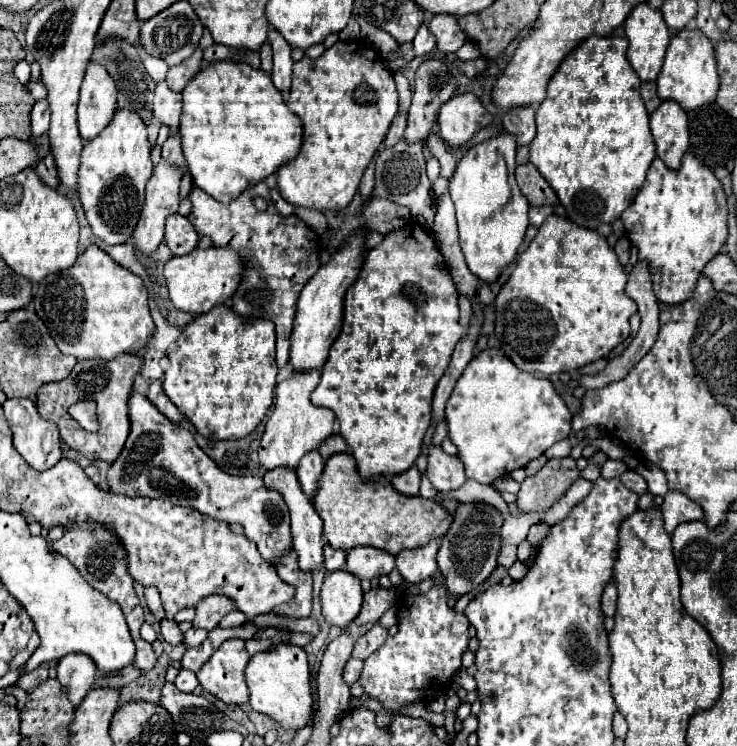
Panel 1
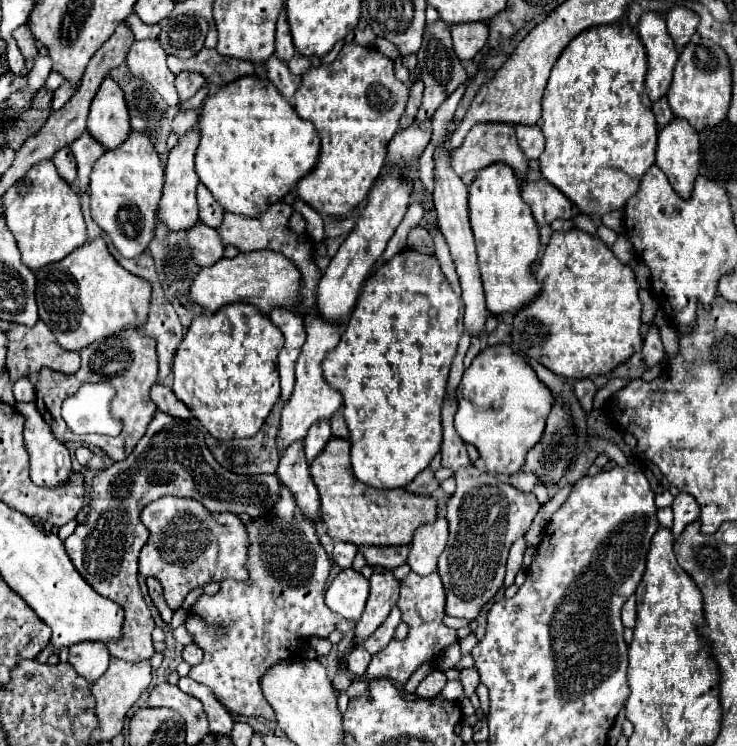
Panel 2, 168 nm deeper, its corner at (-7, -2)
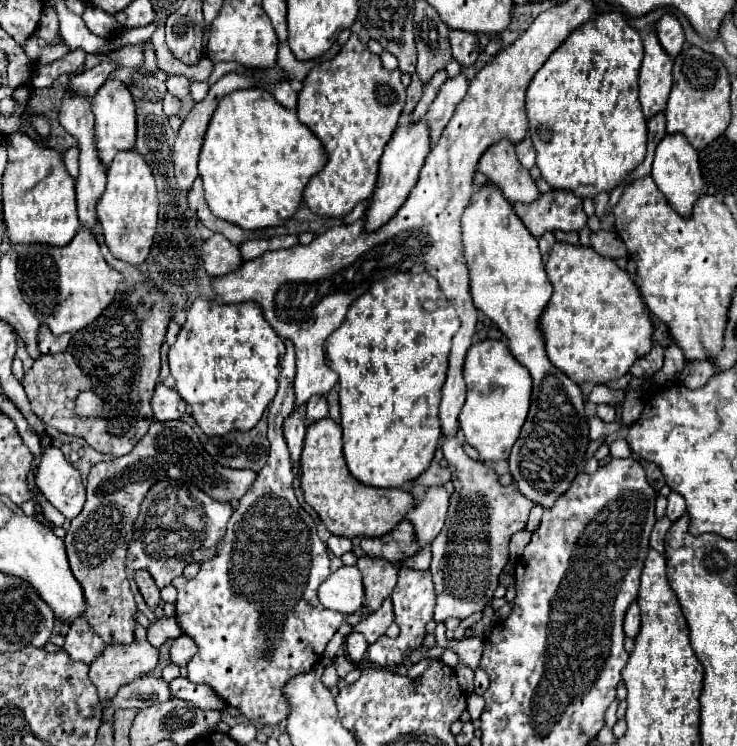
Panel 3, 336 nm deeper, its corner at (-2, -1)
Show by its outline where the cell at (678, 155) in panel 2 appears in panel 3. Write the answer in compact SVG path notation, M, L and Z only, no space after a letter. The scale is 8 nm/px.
M666 134L660 140L660 144L656 146L656 154L654 154L652 178L656 186L660 188L660 192L666 196L666 200L670 202L670 206L682 216L690 216L694 202L698 200L700 194L706 192L706 184L700 174L698 152L694 146L690 146L684 134Z

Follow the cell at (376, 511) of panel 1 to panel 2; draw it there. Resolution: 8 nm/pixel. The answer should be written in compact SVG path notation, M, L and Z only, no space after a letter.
M333 437L323 455L309 465L315 487L319 489L319 517L327 523L327 535L339 541L365 545L409 545L419 525L433 523L437 517L437 503L433 497L415 495L407 489L371 489L353 477L349 441Z

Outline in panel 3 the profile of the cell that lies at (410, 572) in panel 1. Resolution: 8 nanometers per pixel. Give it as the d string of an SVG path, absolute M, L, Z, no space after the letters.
M430 486L424 500L416 504L412 512L406 514L406 518L412 522L416 532L416 542L420 548L430 544L442 530L446 520L450 494L442 486Z

